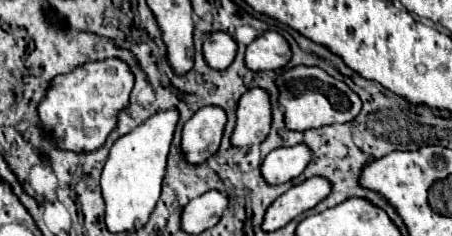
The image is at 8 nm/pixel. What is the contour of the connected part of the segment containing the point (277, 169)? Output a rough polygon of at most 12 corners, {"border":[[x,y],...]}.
{"border":[[305,145],[273,149],[261,163],[269,185],[299,177],[311,153]]}

